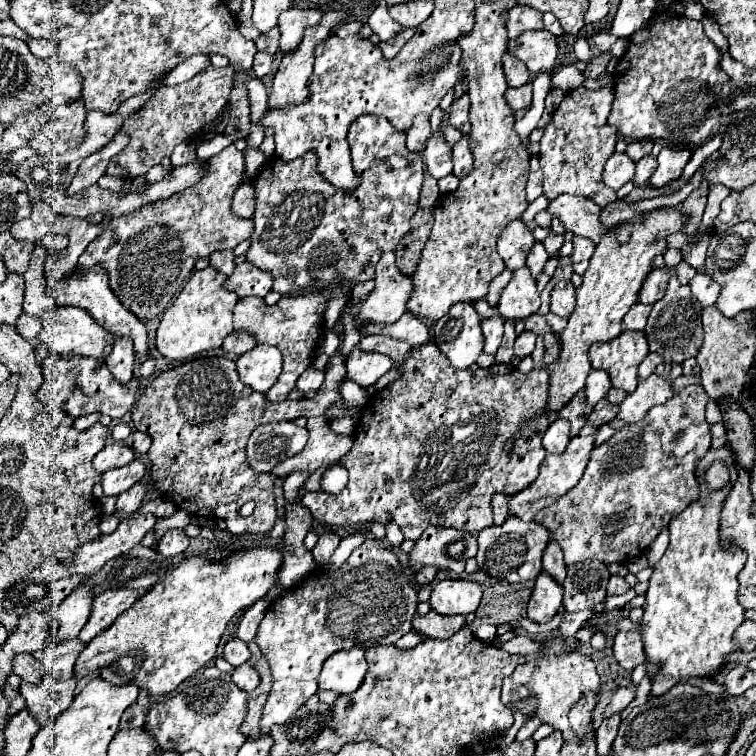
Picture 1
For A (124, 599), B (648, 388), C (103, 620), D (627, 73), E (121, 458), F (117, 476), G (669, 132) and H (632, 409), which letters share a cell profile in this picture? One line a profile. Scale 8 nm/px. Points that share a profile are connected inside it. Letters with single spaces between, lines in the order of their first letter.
A C
B H
D G
E
F

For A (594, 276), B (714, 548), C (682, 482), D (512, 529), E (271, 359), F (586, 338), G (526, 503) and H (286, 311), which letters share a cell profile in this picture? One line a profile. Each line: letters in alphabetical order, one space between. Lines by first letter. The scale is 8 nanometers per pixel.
A F
B
C
D
E
G
H

